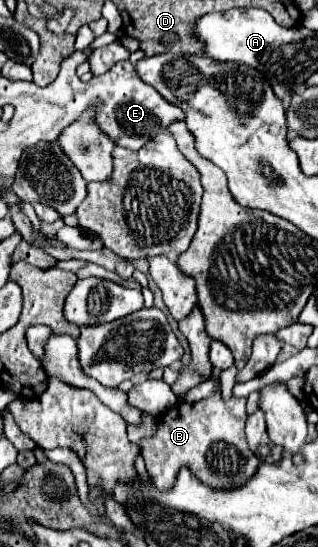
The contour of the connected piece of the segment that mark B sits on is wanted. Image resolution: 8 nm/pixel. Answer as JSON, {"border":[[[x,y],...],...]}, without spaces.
{"border":[[[220,392],[194,404],[182,402],[168,408],[158,420],[158,430],[140,442],[140,454],[146,460],[146,470],[156,488],[168,490],[180,466],[188,466],[198,480],[212,488],[236,488],[250,480],[260,460],[246,444],[246,416],[246,398],[232,396],[230,400],[222,400]]]}

